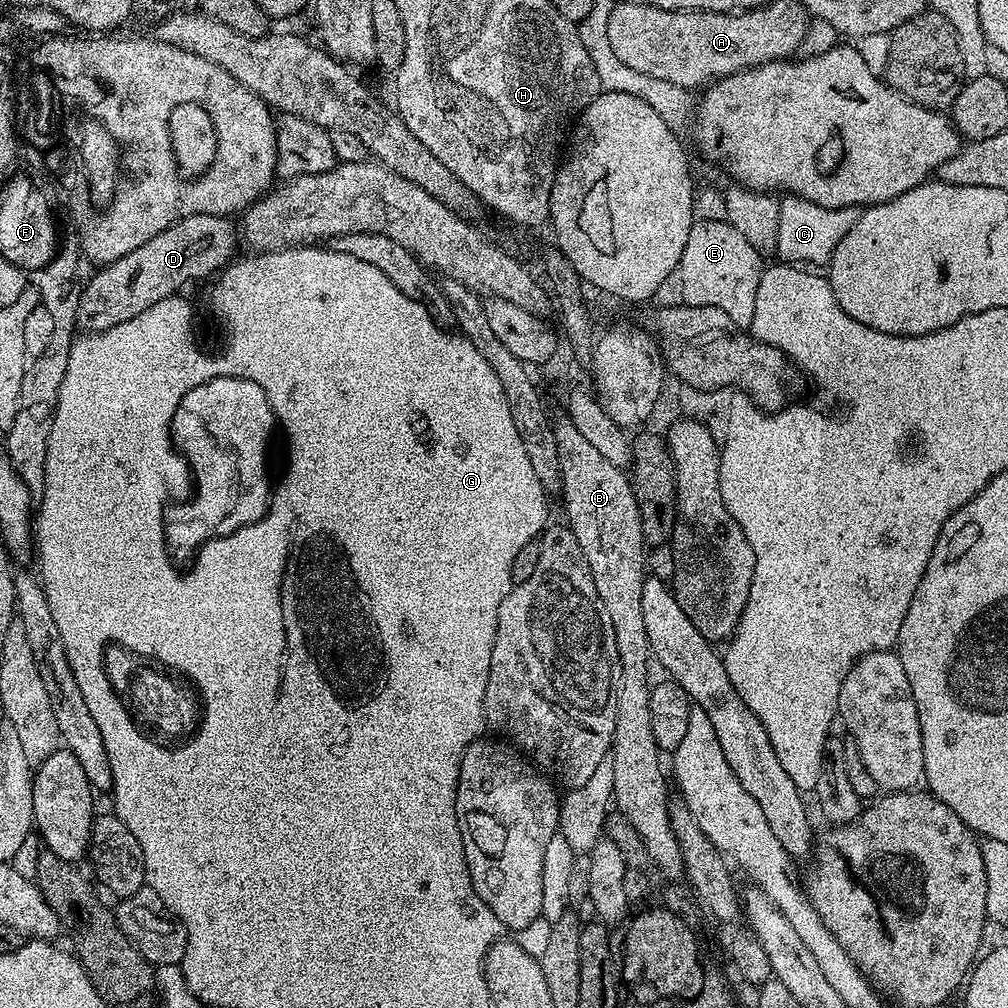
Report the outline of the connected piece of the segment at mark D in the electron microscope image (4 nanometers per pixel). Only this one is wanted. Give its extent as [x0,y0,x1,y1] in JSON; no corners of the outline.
[78,214,238,329]

